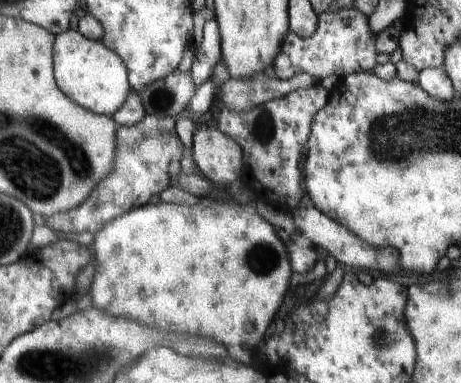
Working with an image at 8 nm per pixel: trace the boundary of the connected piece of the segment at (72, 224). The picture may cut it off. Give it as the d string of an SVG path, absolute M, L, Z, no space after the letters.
M145 114L140 123L117 126L116 159L113 161L113 170L94 186L90 197L80 207L47 217L45 226L62 233L94 235L111 222L111 219L134 208L145 206L152 195L158 195L166 187L170 187L170 181L177 179L180 173L178 161L182 159L182 153L184 147L176 135L176 125L172 118L162 119L159 116Z

